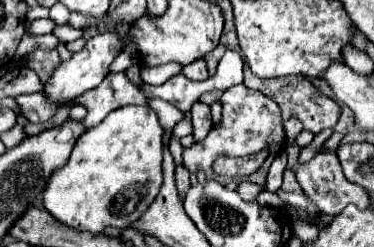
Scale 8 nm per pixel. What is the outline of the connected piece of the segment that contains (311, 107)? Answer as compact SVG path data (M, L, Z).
M245 67L243 73L245 73L245 85L249 89L257 89L259 93L267 95L269 99L273 99L279 105L283 121L287 121L289 117L297 117L303 123L303 127L313 135L319 135L323 129L333 129L337 125L337 119L341 115L341 107L337 105L337 101L323 95L307 77L287 75L287 77L275 77L275 79L261 79L261 77L253 75L249 67Z

